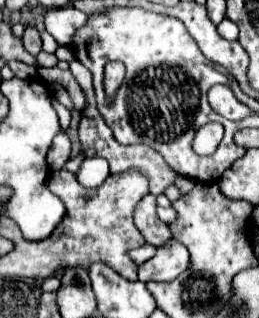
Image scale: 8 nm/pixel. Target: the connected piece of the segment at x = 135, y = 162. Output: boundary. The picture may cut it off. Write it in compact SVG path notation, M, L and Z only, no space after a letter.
M76 59L70 61L70 71L86 93L86 109L82 111L82 119L80 119L80 143L82 143L84 155L86 157L104 157L110 163L110 173L124 173L126 169L132 169L132 167L142 169L150 179L150 193L156 195L156 197L162 195L166 191L166 187L174 185L174 181L178 177L176 171L164 161L164 157L160 157L151 147L146 145L120 145L114 139L114 135L112 135L110 127L106 125L104 117L100 115L100 111L96 109L96 93L94 93L94 87L92 87L92 73L88 73L88 69Z

